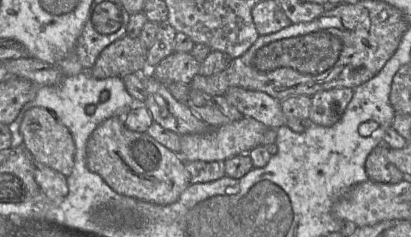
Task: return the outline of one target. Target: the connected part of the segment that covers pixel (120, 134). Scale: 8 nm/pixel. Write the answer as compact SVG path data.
M114 115L101 122L89 136L86 145L86 165L91 172L101 176L118 194L157 205L169 205L176 202L191 184L185 163L179 154L160 144L148 133L128 129L119 115Z

